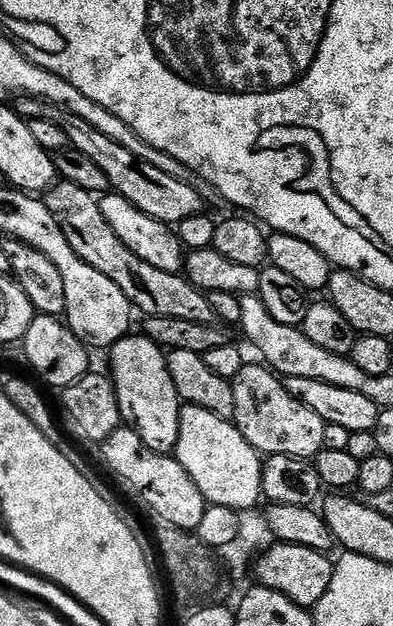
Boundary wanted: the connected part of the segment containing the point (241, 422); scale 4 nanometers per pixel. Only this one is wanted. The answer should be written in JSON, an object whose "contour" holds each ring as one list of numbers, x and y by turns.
{"contour":[[245,369,235,379,232,391,236,427,242,432,246,444,253,446,261,456,269,454,268,458,272,460,315,459,325,449,326,423,294,398,287,385,271,369,263,369]]}

